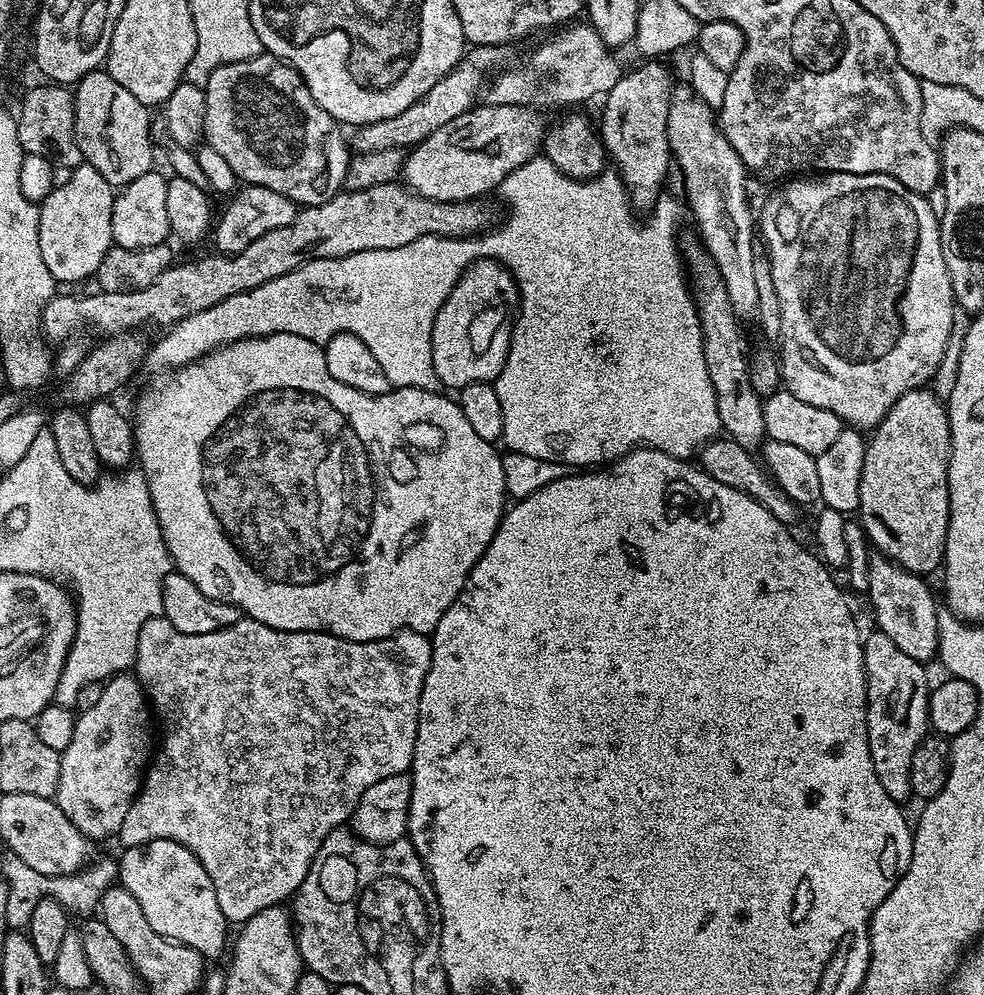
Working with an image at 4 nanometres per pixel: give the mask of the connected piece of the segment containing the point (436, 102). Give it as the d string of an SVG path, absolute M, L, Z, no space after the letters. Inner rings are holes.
M482 44L472 46L461 56L460 62L455 64L414 106L406 106L402 114L396 114L394 118L386 118L382 122L362 124L355 129L350 136L350 144L357 153L363 154L374 150L390 150L391 148L409 149L411 146L421 144L438 126L446 126L454 122L463 112L468 111L477 103L476 95L481 95L486 84L486 77L497 71L500 59L504 56L505 49L495 44ZM484 75L485 80L484 80ZM356 147L356 148L355 148Z

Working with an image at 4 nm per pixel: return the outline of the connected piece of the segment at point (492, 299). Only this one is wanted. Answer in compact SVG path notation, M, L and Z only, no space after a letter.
M476 260L458 278L454 290L442 302L433 326L433 368L445 389L459 390L467 384L495 381L508 357L512 341L512 321L518 311L520 292L512 273L499 260Z

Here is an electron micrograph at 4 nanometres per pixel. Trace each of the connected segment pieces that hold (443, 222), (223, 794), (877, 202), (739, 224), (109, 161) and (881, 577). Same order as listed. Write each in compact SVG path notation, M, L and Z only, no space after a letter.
M400 182L370 186L370 190L350 192L341 190L334 198L321 204L310 204L297 211L294 222L287 226L278 226L278 230L270 230L270 234L262 234L255 242L250 242L246 250L231 254L211 254L196 260L193 264L180 264L168 268L150 286L142 286L142 290L133 292L102 292L93 291L93 296L63 296L57 294L42 309L42 332L49 341L68 342L89 324L107 338L120 333L131 333L140 330L143 324L164 324L171 326L179 320L190 318L190 314L198 314L198 310L210 310L210 306L218 306L226 298L234 294L242 294L246 290L254 290L254 286L262 286L262 282L270 282L270 278L278 278L287 272L293 272L311 260L326 258L342 258L350 254L358 254L366 250L394 250L398 246L406 246L423 236L474 236L483 234L493 227L492 208L488 202L480 200L459 200L443 204L430 198L417 196L411 188Z
M163 616L150 618L146 626L138 630L134 675L144 688L155 719L157 716L164 727L164 741L160 744L160 753L151 757L140 790L132 797L126 818L122 818L118 840L121 840L124 848L148 844L152 840L173 840L186 846L186 850L190 850L190 854L202 862L202 870L210 874L218 907L222 909L229 925L245 924L254 918L254 914L283 905L287 896L288 899L295 897L322 842L351 817L362 794L366 794L370 786L382 782L382 778L390 778L411 769L422 686L426 682L431 661L432 641L423 632L405 630L384 640L347 640L341 636L331 636L328 632L283 632L257 620L242 618L210 634L182 634L182 630L178 630Z
M826 172L823 174L812 174L807 178L792 178L789 179L783 187L784 186L785 188L782 189L781 192L774 193L773 196L765 202L764 209L758 212L758 232L761 237L764 235L764 244L768 247L766 256L767 259L772 261L774 290L778 294L778 302L782 306L782 330L780 331L778 344L779 347L782 346L784 349L778 352L780 379L787 392L794 394L794 398L802 398L802 402L810 402L810 406L822 406L822 410L830 410L834 414L838 414L838 418L845 425L851 426L857 430L865 430L864 428L868 428L867 430L875 429L876 425L884 421L884 416L892 409L894 402L898 402L898 398L902 398L902 394L906 394L915 388L925 387L925 385L931 381L932 375L938 370L939 363L942 362L943 351L946 350L947 342L950 341L951 326L954 325L954 316L958 309L958 305L952 293L950 274L946 270L946 258L942 258L939 219L928 204L927 195L902 186L902 182L898 182L898 178L894 178L890 174L846 174L845 172Z
M684 85L675 87L672 91L670 112L667 114L667 142L668 149L673 161L684 180L686 196L690 208L698 222L698 233L701 244L714 258L715 265L722 274L726 284L727 297L730 298L731 308L739 319L752 318L757 310L758 286L754 283L754 238L756 239L756 220L754 212L751 212L748 204L748 179L749 171L737 151L734 150L724 131L720 129L713 107L700 97L695 95L691 87Z
M97 70L86 74L75 85L74 99L76 101L76 145L82 150L84 163L94 166L102 178L119 190L124 185L134 182L134 178L142 178L142 174L153 171L152 164L152 120L148 117L149 105L138 102L130 90L118 86L114 78L110 78L107 70Z
M879 554L869 555L866 599L872 603L875 627L910 658L921 662L935 661L940 646L938 607L928 589L928 582L925 577L898 566L890 558Z

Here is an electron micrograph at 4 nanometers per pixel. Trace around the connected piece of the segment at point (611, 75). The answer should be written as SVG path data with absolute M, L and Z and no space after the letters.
M580 23L560 30L565 32L557 31L553 40L538 45L509 72L497 71L486 88L487 103L545 110L544 108L556 108L559 104L580 106L583 100L592 100L595 96L600 98L607 94L620 81L622 67L612 57L615 55L604 45L600 35L587 23Z

